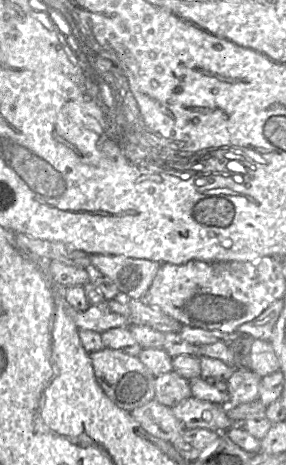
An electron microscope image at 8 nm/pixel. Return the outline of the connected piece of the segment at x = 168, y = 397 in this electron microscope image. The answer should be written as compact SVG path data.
M171 371L156 376L154 400L170 408L192 397L190 382Z

